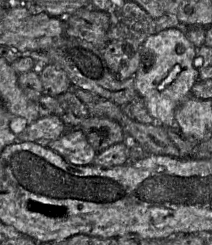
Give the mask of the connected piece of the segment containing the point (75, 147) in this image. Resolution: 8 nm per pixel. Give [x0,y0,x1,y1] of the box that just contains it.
[46,128,97,166]

